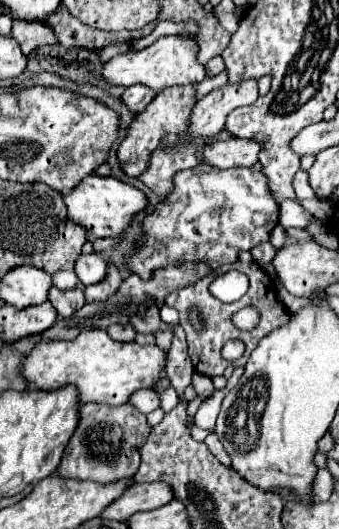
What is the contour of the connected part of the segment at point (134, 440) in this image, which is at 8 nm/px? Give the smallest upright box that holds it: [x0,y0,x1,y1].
[58,403,150,483]

